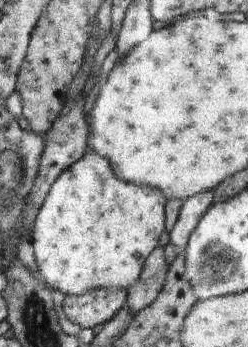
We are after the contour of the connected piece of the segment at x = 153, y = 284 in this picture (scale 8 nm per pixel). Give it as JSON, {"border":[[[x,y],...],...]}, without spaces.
{"border":[[[158,246],[150,253],[137,283],[127,290],[127,293],[130,293],[127,303],[133,315],[155,301],[165,287],[168,271],[169,265],[165,262],[163,248]]]}

